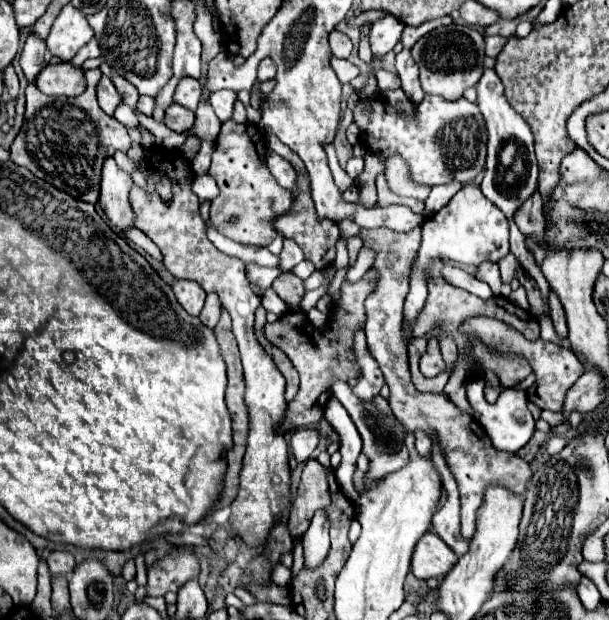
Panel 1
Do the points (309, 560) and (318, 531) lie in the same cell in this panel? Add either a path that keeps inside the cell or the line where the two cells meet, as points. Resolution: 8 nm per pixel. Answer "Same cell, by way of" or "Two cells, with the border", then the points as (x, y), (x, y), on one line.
Same cell, by way of (316, 546)

